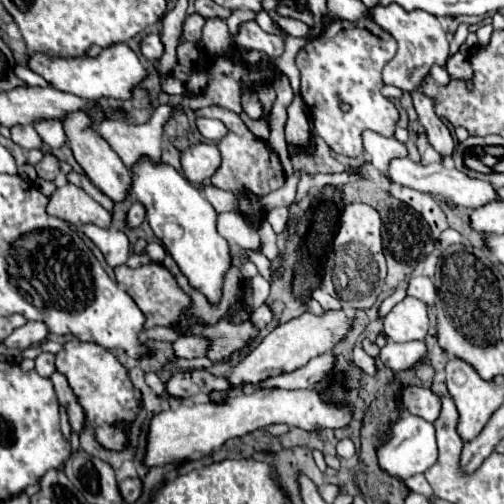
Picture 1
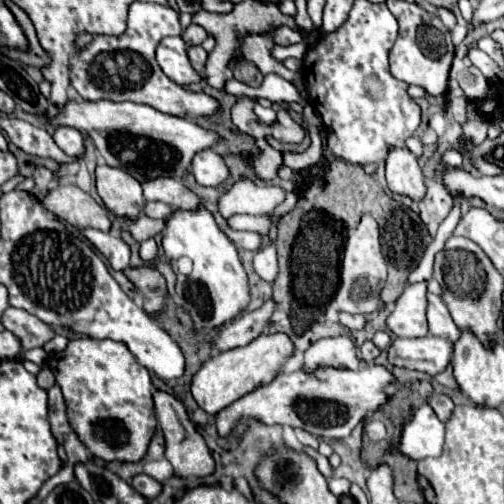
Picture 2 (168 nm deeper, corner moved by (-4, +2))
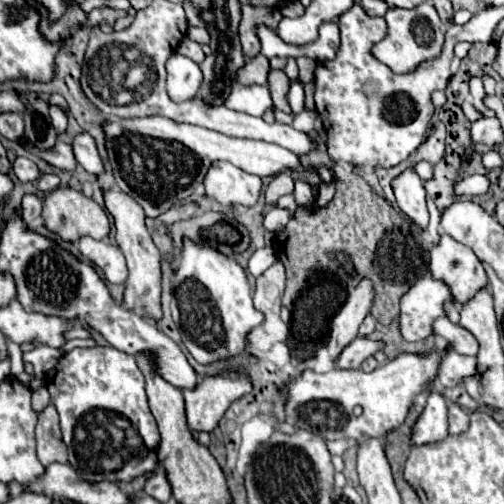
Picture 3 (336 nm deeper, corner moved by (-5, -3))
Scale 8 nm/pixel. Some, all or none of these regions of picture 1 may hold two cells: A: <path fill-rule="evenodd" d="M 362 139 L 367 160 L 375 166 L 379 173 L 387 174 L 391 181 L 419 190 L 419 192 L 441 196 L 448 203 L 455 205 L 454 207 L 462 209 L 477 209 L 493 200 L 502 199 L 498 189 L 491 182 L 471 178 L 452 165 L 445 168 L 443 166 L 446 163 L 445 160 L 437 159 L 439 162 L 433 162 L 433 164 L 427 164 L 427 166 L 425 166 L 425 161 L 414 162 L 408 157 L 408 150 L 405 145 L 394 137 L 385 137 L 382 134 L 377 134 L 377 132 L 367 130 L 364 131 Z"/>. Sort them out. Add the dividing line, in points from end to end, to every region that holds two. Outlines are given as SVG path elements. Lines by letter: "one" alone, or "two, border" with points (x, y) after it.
A: two, border (407, 157), (395, 157), (388, 164), (388, 174)

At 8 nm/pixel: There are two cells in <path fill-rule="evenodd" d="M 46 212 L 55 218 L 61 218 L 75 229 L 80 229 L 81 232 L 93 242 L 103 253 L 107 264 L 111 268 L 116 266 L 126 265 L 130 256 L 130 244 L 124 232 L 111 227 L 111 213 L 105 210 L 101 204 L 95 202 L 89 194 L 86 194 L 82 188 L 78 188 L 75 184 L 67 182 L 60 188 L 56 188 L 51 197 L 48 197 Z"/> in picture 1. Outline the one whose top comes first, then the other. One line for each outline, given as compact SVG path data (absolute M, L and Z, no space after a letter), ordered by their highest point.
M69 182L57 187L52 196L48 197L46 212L65 220L75 229L81 229L82 225L87 224L107 229L112 224L112 215L108 210L95 202L82 188Z
M95 224L82 225L80 231L99 248L111 268L126 265L131 247L124 232L113 227L99 228Z

